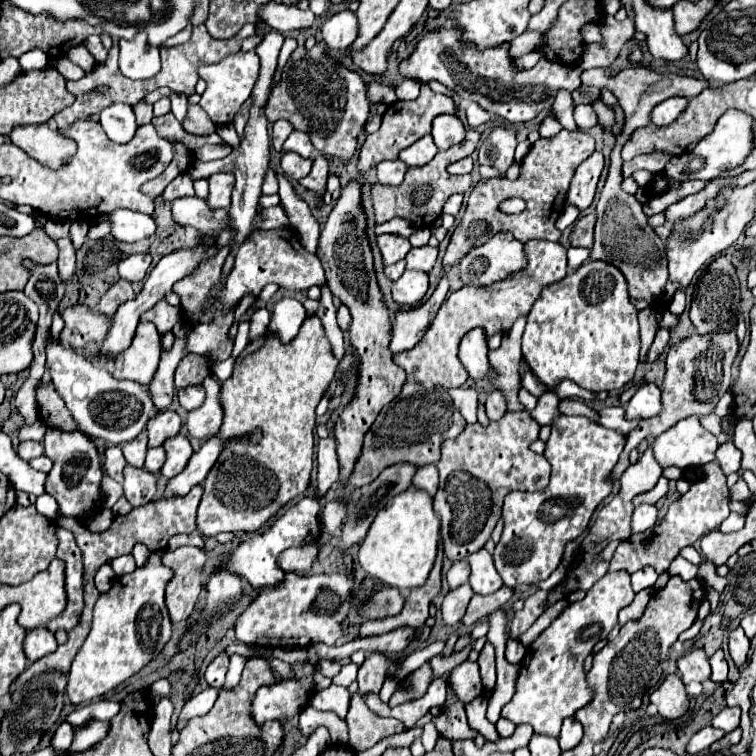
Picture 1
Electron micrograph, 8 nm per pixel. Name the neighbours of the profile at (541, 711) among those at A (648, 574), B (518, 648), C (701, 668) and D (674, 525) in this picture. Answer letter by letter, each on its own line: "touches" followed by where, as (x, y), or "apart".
A: touches (631, 584)
B: touches (523, 656)
C: apart
D: touches (619, 570)

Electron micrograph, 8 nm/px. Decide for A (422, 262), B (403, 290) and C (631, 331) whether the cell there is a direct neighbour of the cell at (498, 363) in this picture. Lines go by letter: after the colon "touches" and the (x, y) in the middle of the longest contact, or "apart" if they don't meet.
A: apart
B: apart
C: touches (521, 336)

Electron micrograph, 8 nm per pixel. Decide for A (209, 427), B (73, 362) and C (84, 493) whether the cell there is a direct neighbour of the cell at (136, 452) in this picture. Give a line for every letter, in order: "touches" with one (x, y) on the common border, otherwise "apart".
A: apart
B: touches (133, 438)
C: apart

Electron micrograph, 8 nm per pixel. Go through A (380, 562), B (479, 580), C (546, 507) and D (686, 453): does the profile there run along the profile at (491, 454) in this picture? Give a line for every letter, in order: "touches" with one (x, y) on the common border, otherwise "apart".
A: touches (439, 518)
B: touches (474, 552)
C: touches (530, 491)
D: apart

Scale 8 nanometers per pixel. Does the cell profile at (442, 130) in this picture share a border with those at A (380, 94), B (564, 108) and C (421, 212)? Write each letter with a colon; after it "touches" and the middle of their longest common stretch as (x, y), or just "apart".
A: apart
B: apart
C: touches (454, 144)

